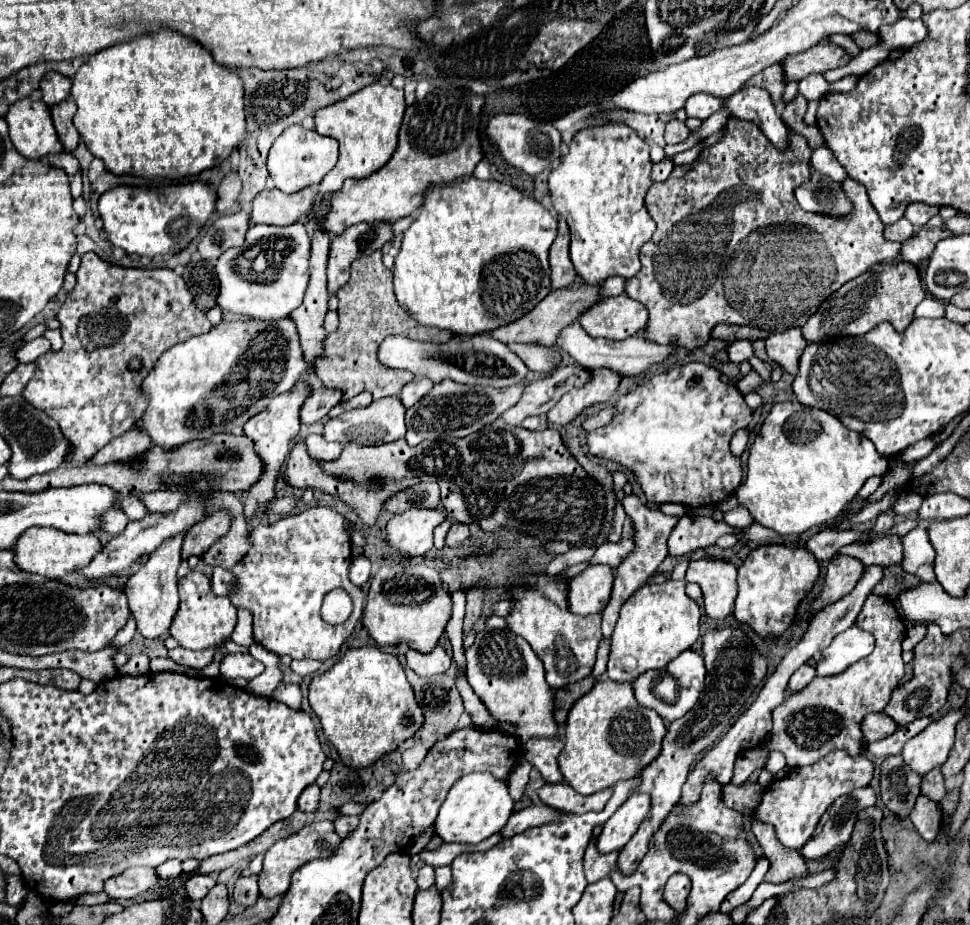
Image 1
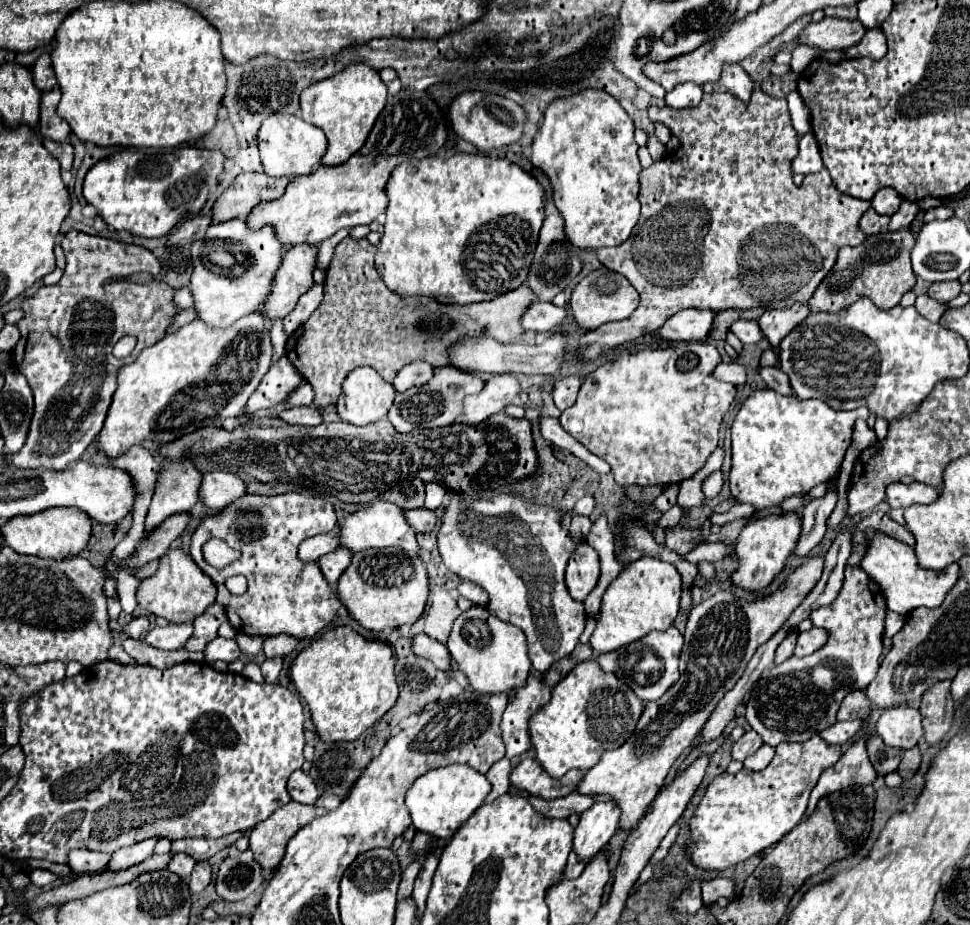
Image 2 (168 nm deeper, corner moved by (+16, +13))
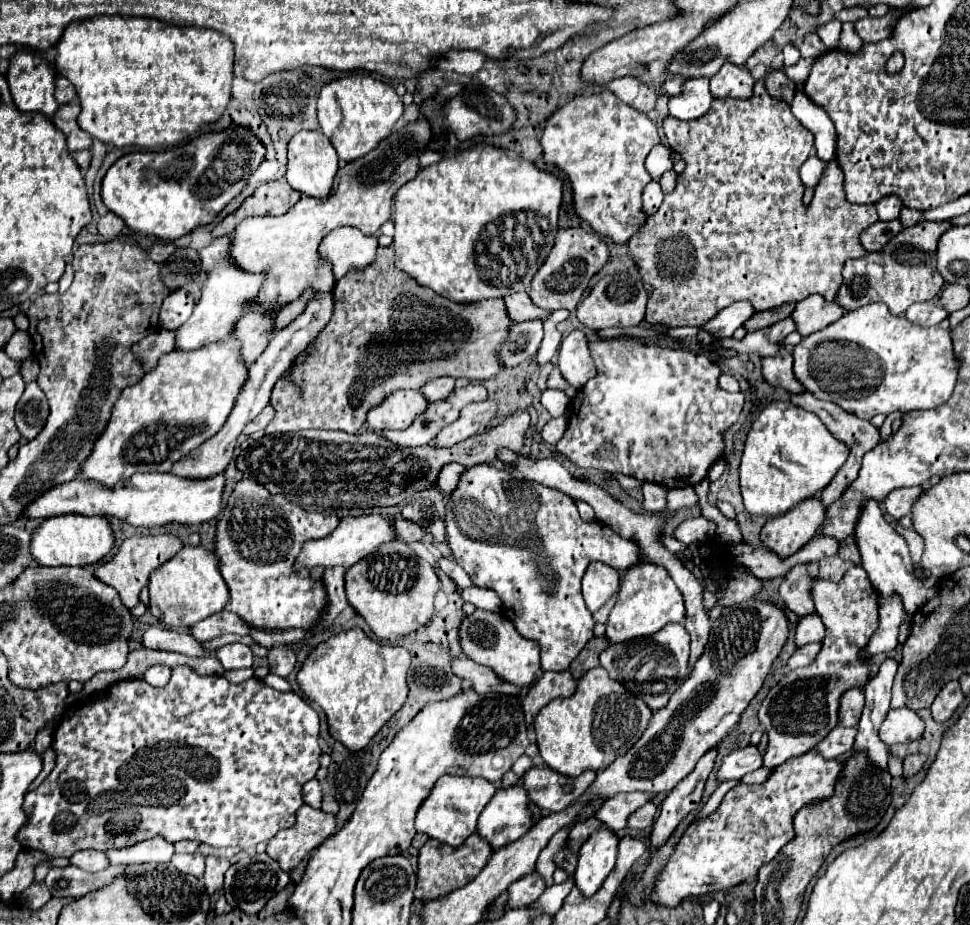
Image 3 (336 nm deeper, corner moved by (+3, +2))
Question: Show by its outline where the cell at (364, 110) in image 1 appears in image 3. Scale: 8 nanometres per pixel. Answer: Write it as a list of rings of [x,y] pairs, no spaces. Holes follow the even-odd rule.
[[[347,76],[325,84],[317,100],[319,126],[331,140],[343,162],[353,162],[371,152],[383,138],[387,138],[403,114],[403,102],[397,92],[369,76]]]

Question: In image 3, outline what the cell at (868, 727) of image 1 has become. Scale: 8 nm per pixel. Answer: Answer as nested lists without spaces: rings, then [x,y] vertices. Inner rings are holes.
[[[847,690],[841,698],[841,726],[857,726],[865,708],[863,690]]]

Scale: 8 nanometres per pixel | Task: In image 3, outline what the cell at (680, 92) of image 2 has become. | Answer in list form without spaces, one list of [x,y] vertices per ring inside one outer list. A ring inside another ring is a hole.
[[[693,78],[685,82],[685,94],[681,98],[669,98],[669,114],[679,120],[695,120],[709,110],[711,102],[709,78]]]

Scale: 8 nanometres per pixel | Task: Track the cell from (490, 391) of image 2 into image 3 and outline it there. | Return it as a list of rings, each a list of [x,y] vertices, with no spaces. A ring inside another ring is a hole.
[[[485,400],[485,402],[473,402],[467,404],[461,410],[461,416],[447,428],[441,430],[441,434],[433,440],[435,446],[453,446],[457,442],[467,440],[469,436],[481,434],[483,430],[487,430],[491,426],[491,422],[495,420],[499,410],[499,402],[497,400]]]

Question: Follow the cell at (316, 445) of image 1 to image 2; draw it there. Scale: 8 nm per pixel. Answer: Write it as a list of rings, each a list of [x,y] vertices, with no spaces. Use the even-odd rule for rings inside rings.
[[[342,239],[336,249],[330,267],[326,269],[326,279],[324,279],[324,299],[318,305],[316,313],[308,317],[306,323],[302,323],[288,341],[288,353],[286,357],[292,361],[296,371],[312,385],[314,389],[314,401],[308,407],[292,407],[292,409],[282,409],[278,413],[278,419],[284,419],[290,425],[310,425],[316,427],[322,423],[322,415],[318,409],[336,405],[336,399],[340,397],[340,385],[348,377],[350,371],[356,367],[372,367],[376,369],[386,381],[392,381],[396,373],[412,363],[412,361],[428,361],[434,367],[442,367],[448,363],[448,347],[452,343],[458,343],[464,335],[478,335],[480,331],[484,335],[492,335],[492,339],[500,339],[500,343],[510,343],[522,335],[520,327],[520,317],[526,311],[528,303],[536,301],[536,295],[530,291],[530,287],[524,283],[516,291],[508,291],[504,295],[498,295],[496,299],[488,303],[472,303],[468,307],[452,305],[448,307],[446,303],[436,303],[436,299],[428,297],[412,297],[404,299],[402,295],[396,295],[394,291],[388,291],[384,287],[384,281],[380,279],[376,267],[374,267],[374,255],[376,247],[368,243],[368,239]]]

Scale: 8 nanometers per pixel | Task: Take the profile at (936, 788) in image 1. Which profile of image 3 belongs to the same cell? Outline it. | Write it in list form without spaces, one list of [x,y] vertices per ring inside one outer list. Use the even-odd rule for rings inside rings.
[[[915,754],[915,756],[905,758],[905,760],[903,760],[903,772],[905,772],[905,778],[915,776],[915,774],[923,768],[925,760],[927,760],[927,756],[923,756],[923,754]]]

